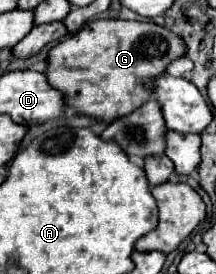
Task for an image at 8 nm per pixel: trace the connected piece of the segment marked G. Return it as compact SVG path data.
M91 20L79 32L51 48L45 74L49 84L65 94L67 106L109 124L147 102L151 98L147 84L165 74L167 66L181 56L185 56L183 40L159 24Z

